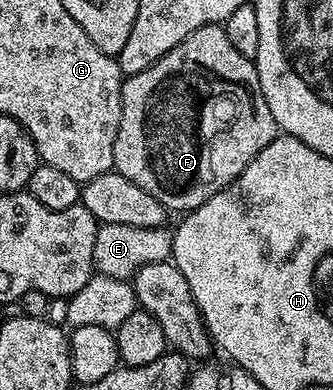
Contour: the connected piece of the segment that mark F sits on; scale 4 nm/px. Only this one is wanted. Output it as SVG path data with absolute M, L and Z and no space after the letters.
M222 24L200 26L184 42L172 46L164 58L152 62L148 70L123 79L122 117L116 134L113 171L152 194L171 213L185 214L230 185L279 132L276 118L272 118L272 110L264 102L258 67L253 60L244 58L232 46Z

